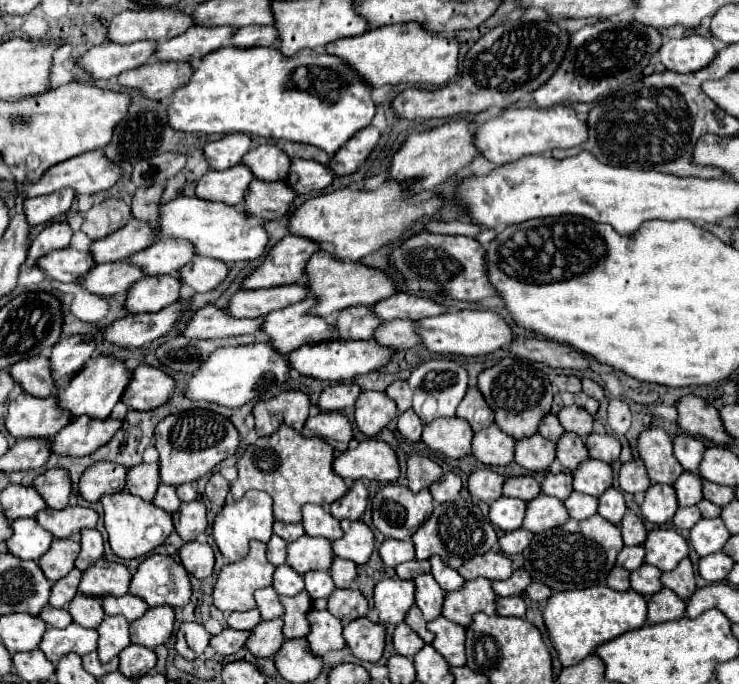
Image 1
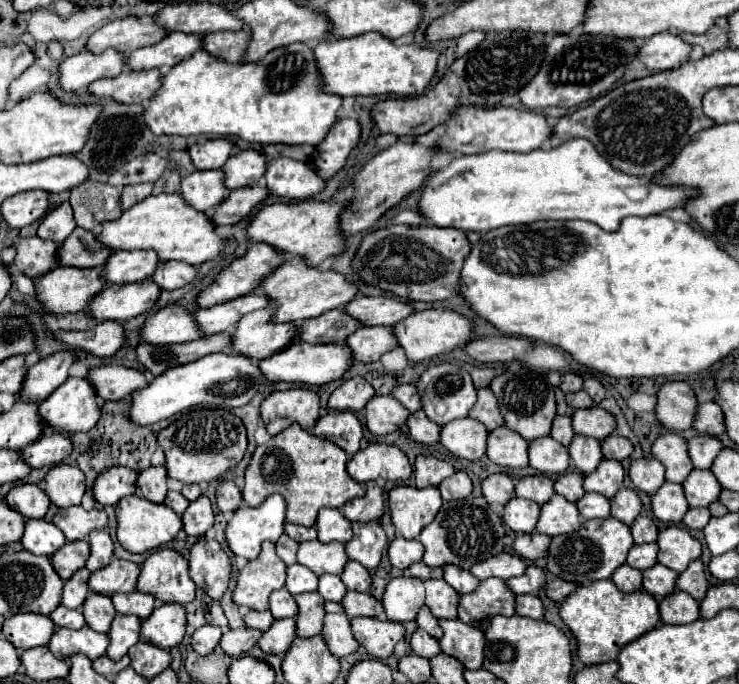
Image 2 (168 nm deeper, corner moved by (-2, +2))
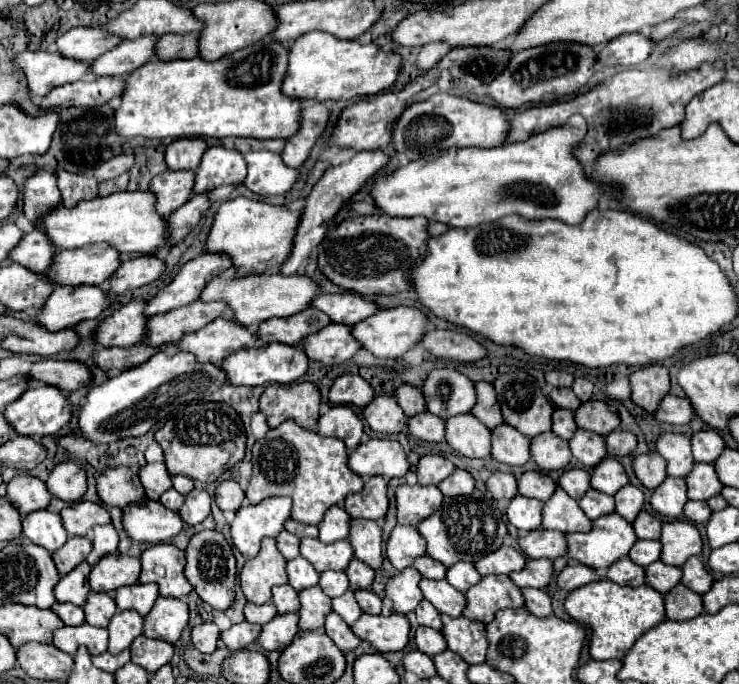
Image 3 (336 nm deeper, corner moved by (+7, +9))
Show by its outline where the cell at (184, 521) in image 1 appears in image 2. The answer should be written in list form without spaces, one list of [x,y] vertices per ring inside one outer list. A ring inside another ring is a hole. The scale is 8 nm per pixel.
[[[201,496],[195,502],[191,502],[181,518],[187,536],[195,536],[195,538],[203,536],[213,526],[213,510],[209,498]]]

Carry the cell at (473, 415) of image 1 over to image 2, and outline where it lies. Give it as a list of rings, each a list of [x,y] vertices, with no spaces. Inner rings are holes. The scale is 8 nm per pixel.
[[[481,388],[477,392],[477,402],[469,410],[469,416],[479,420],[481,424],[485,424],[485,428],[489,432],[503,424],[503,418],[501,418],[499,408],[497,408],[497,400],[495,400],[495,396],[493,396],[493,392],[489,388]]]

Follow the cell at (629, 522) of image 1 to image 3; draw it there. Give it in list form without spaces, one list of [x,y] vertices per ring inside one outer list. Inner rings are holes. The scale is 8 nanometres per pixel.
[[[642,511],[632,525],[634,525],[634,531],[636,531],[638,539],[658,539],[660,533],[662,533],[660,519],[656,519],[648,511]]]

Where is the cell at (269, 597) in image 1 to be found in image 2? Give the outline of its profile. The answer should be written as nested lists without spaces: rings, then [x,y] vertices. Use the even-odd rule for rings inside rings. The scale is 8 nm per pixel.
[[[287,588],[275,590],[269,596],[269,610],[273,618],[293,618],[297,616],[297,604]]]

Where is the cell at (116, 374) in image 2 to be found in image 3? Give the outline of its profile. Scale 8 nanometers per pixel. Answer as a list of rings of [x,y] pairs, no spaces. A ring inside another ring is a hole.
[[[40,359],[26,373],[28,381],[54,385],[62,391],[76,391],[90,385],[90,369],[78,361],[56,361]]]

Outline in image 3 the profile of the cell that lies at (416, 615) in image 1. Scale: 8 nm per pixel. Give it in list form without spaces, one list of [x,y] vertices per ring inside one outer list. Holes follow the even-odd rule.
[[[426,599],[416,607],[416,619],[418,619],[420,625],[432,627],[432,629],[436,629],[436,631],[442,631],[440,613],[438,613],[438,609],[436,609],[430,601],[426,601]]]

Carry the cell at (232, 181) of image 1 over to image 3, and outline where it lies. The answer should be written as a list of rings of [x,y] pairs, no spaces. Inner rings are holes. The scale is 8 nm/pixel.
[[[164,171],[150,181],[148,191],[156,195],[156,213],[166,217],[192,195],[194,171]]]

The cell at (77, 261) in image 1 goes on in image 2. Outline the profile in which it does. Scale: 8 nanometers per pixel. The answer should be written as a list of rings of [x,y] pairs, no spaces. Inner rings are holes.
[[[21,238],[15,244],[17,256],[15,266],[29,278],[43,276],[45,272],[53,270],[57,262],[57,250],[59,246],[53,240],[41,240],[41,238]]]

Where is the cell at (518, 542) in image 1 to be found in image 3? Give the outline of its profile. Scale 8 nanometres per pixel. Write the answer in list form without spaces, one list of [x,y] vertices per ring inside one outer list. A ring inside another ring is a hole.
[[[534,529],[528,531],[518,539],[520,549],[530,557],[530,559],[558,559],[564,557],[568,551],[566,545],[566,535],[560,531],[546,531],[546,529]]]

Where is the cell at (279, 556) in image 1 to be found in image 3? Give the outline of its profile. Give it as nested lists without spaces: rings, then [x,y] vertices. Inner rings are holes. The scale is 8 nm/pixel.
[[[282,531],[278,537],[276,537],[276,543],[278,543],[278,549],[280,553],[290,561],[294,557],[300,555],[300,539],[288,531]]]

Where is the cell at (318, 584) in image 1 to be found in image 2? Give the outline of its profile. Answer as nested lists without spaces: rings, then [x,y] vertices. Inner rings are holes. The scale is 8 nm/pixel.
[[[323,574],[323,576],[319,576],[319,588],[317,588],[317,592],[319,592],[325,600],[339,602],[341,596],[347,592],[347,588],[345,588],[343,582],[339,580],[339,576],[335,576],[335,574]]]

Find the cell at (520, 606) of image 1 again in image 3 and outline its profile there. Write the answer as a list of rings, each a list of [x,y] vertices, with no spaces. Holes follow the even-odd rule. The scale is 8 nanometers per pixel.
[[[522,589],[526,597],[526,609],[536,617],[550,617],[552,615],[552,599],[542,589]]]

